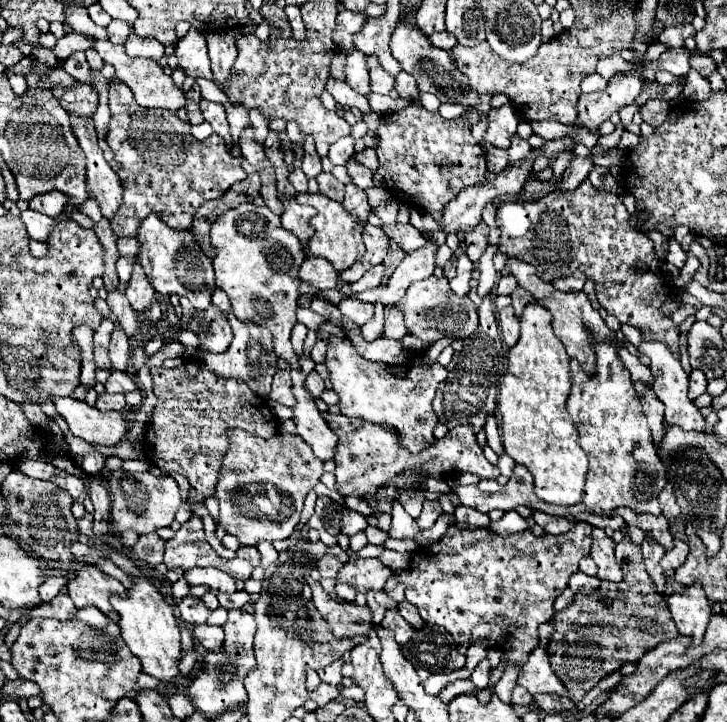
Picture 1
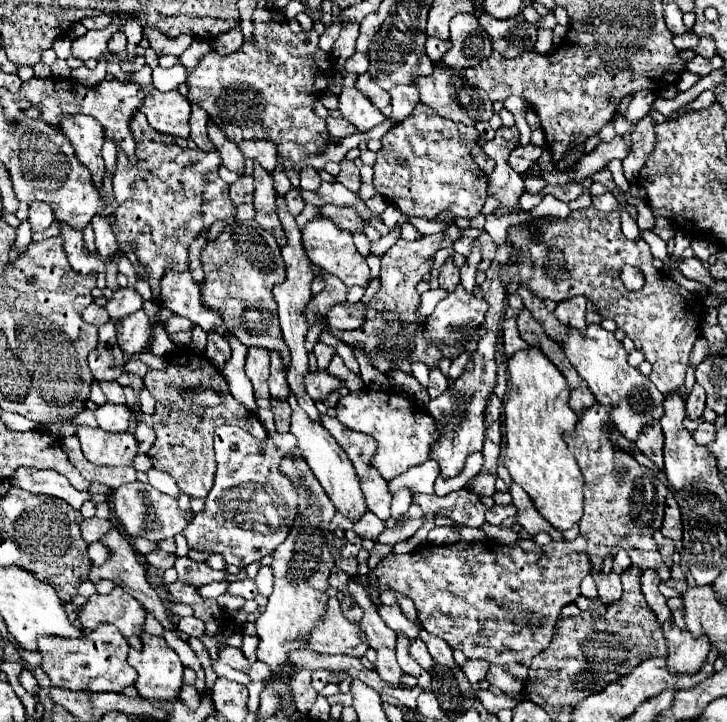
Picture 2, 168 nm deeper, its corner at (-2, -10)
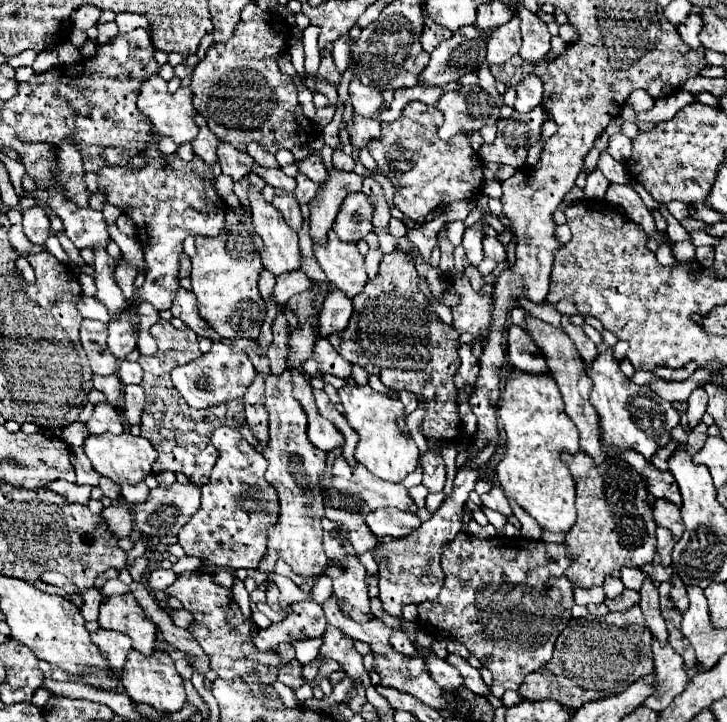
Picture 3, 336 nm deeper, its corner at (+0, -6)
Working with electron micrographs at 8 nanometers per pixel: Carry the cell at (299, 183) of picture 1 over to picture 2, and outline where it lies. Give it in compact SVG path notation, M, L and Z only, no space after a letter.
M289 190L287 196L285 196L285 204L287 204L289 214L295 216L295 218L301 214L301 210L303 210L303 206L305 206L305 202L303 202L299 190Z

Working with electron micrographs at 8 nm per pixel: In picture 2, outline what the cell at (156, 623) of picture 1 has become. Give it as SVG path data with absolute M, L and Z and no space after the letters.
M147 632L141 634L143 650L129 650L127 662L137 670L137 692L149 702L173 702L179 698L183 686L183 664L175 650L171 650L161 636L151 636Z

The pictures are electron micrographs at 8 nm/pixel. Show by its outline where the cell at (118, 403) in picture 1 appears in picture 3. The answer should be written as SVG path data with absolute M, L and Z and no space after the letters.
M109 402L97 404L91 420L87 422L87 428L89 428L91 434L105 434L105 432L123 434L123 424L121 424L119 410Z

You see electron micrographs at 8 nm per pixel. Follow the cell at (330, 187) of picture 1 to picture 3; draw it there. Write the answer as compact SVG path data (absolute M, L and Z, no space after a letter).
M361 192L347 196L347 200L343 200L337 218L333 222L333 230L341 240L347 242L359 242L365 238L365 234L373 232L373 206L367 200L367 196L363 196Z

